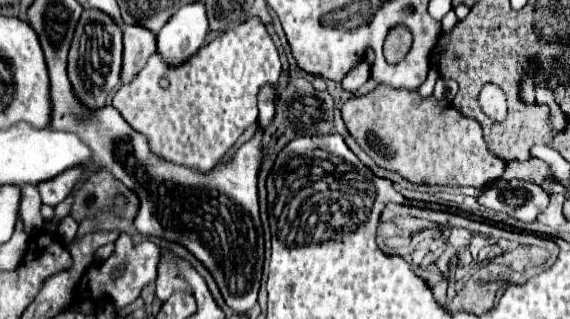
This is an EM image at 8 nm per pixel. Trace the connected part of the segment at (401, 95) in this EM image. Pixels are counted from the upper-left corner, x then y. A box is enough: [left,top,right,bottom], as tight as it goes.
[342,86,552,188]

